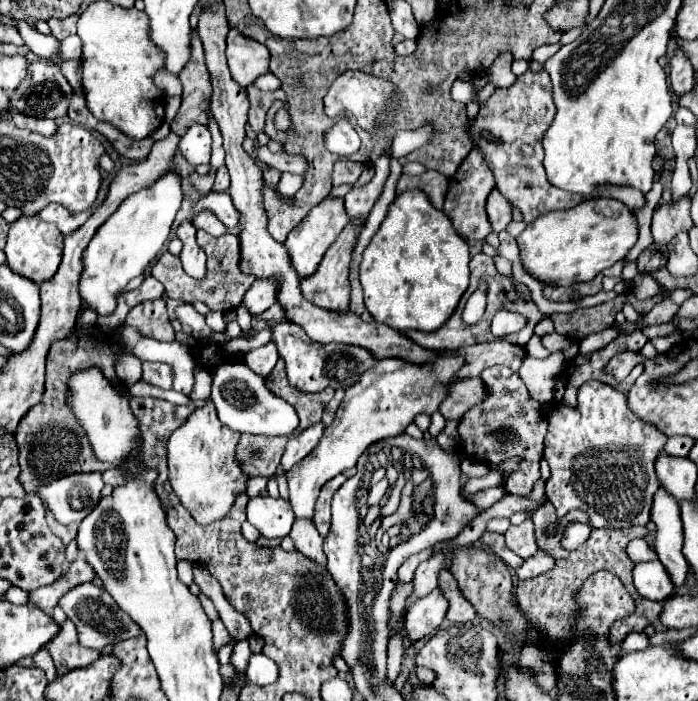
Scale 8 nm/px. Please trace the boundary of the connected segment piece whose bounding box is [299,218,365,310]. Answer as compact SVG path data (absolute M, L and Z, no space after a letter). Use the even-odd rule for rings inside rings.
M353 218L345 230L339 234L339 238L329 246L327 254L323 256L323 262L319 264L319 270L315 270L315 274L311 274L311 278L301 278L299 286L303 290L303 298L307 298L309 302L313 302L315 306L327 308L327 310L345 310L349 304L349 262L351 262L351 250L355 246L355 238L361 232L361 226L365 224L363 218Z

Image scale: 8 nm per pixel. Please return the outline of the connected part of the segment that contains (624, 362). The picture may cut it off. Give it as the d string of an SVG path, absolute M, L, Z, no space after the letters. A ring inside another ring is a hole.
M621 352L621 354L617 354L617 356L611 358L611 362L607 364L605 370L611 372L617 380L623 380L623 378L629 374L631 366L635 366L635 364L639 364L639 362L643 362L641 354L635 354L635 352Z

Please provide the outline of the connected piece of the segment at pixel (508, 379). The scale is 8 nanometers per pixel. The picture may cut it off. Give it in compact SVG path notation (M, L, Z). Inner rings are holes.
M491 366L481 372L481 378L487 384L489 396L483 404L473 406L461 418L463 454L491 466L501 466L509 458L521 456L521 466L511 472L505 486L513 494L527 494L533 488L533 482L539 478L539 458L543 454L547 414L531 398L531 394L527 394L527 386L523 386L519 374L507 366Z

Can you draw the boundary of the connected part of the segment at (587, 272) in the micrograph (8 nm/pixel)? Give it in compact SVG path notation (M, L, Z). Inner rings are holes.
M591 198L591 202L583 200L579 206L571 210L559 210L539 216L535 222L527 224L527 228L519 234L517 244L521 252L521 262L535 280L559 286L573 286L575 282L593 280L601 270L611 268L615 262L623 260L635 246L637 238L639 238L639 226L635 220L635 212L629 206L625 206L615 198Z

